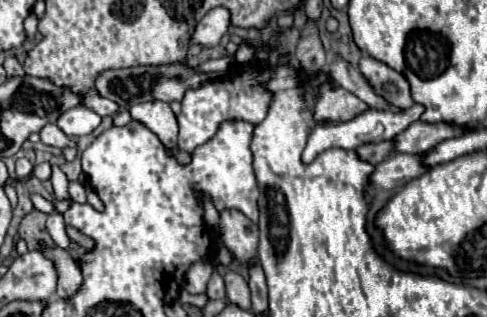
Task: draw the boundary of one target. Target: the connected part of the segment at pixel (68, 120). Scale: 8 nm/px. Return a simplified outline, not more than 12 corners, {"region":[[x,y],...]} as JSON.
{"region":[[75,106],[63,112],[57,126],[67,136],[91,134],[101,118]]}

